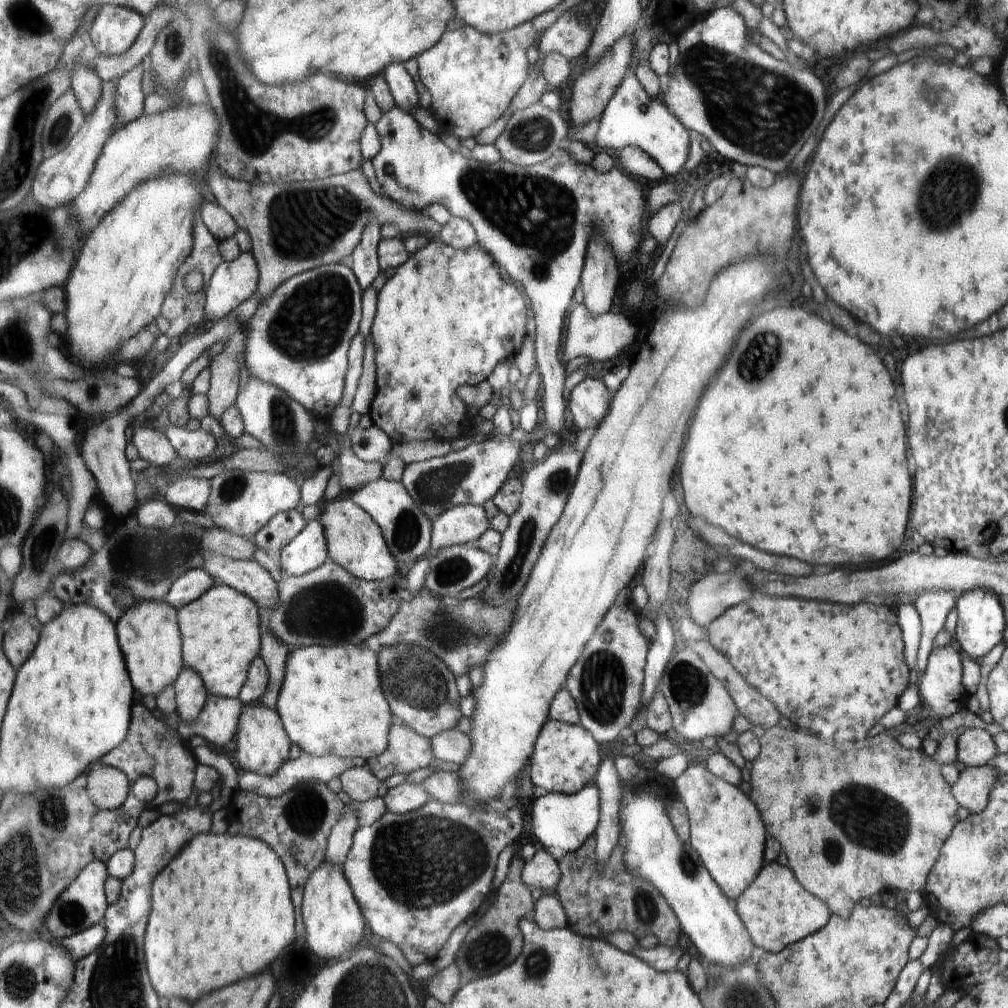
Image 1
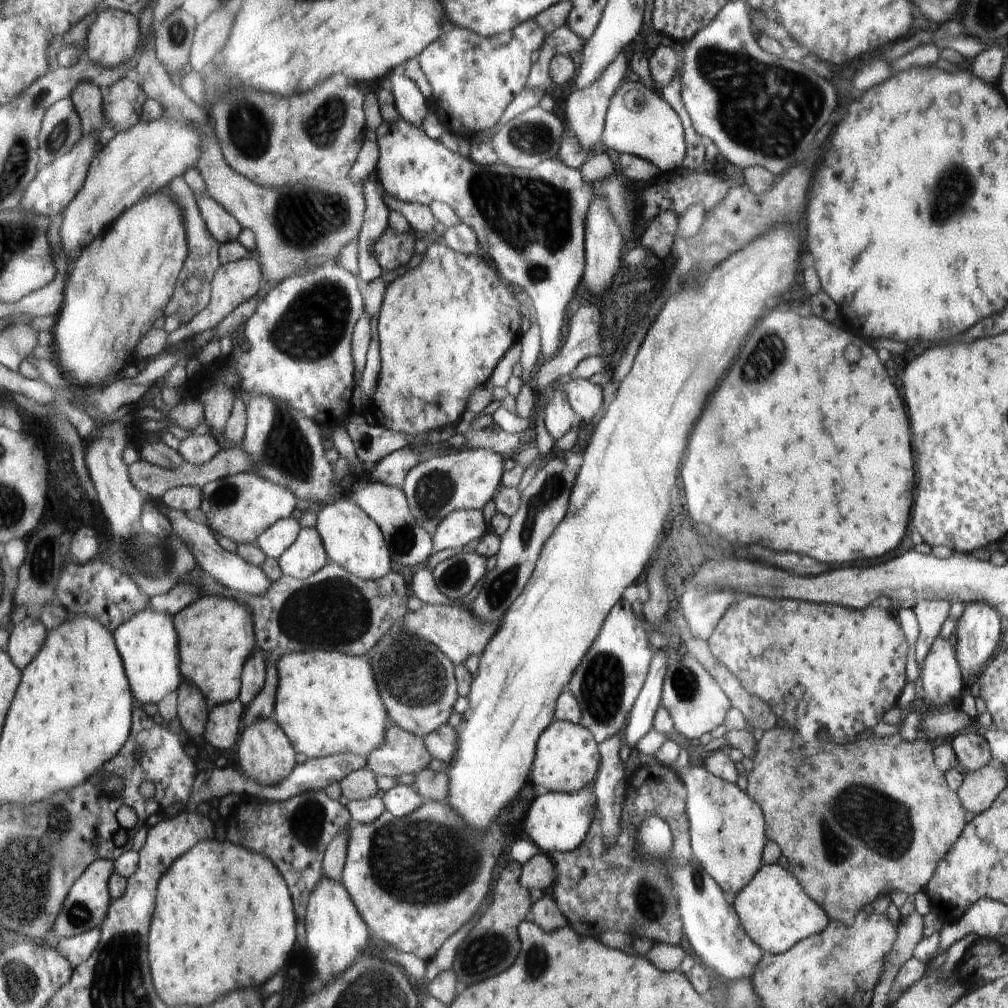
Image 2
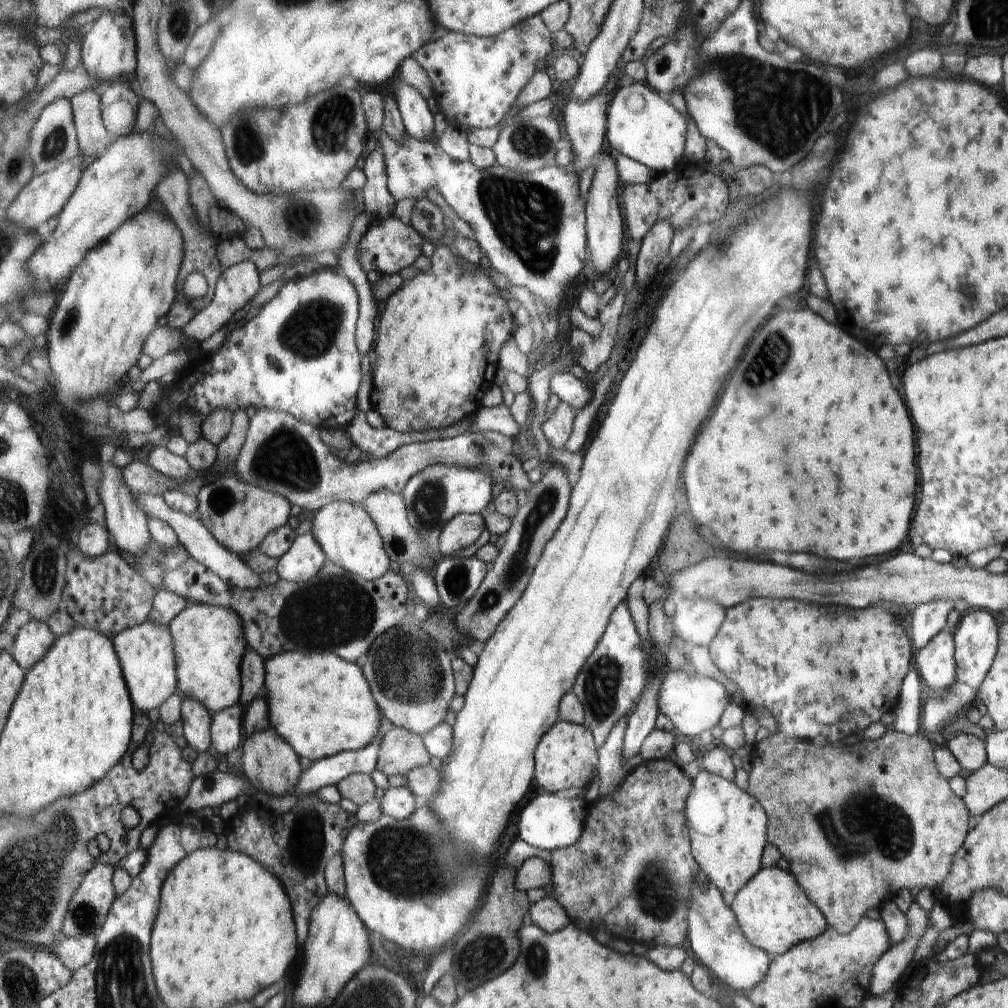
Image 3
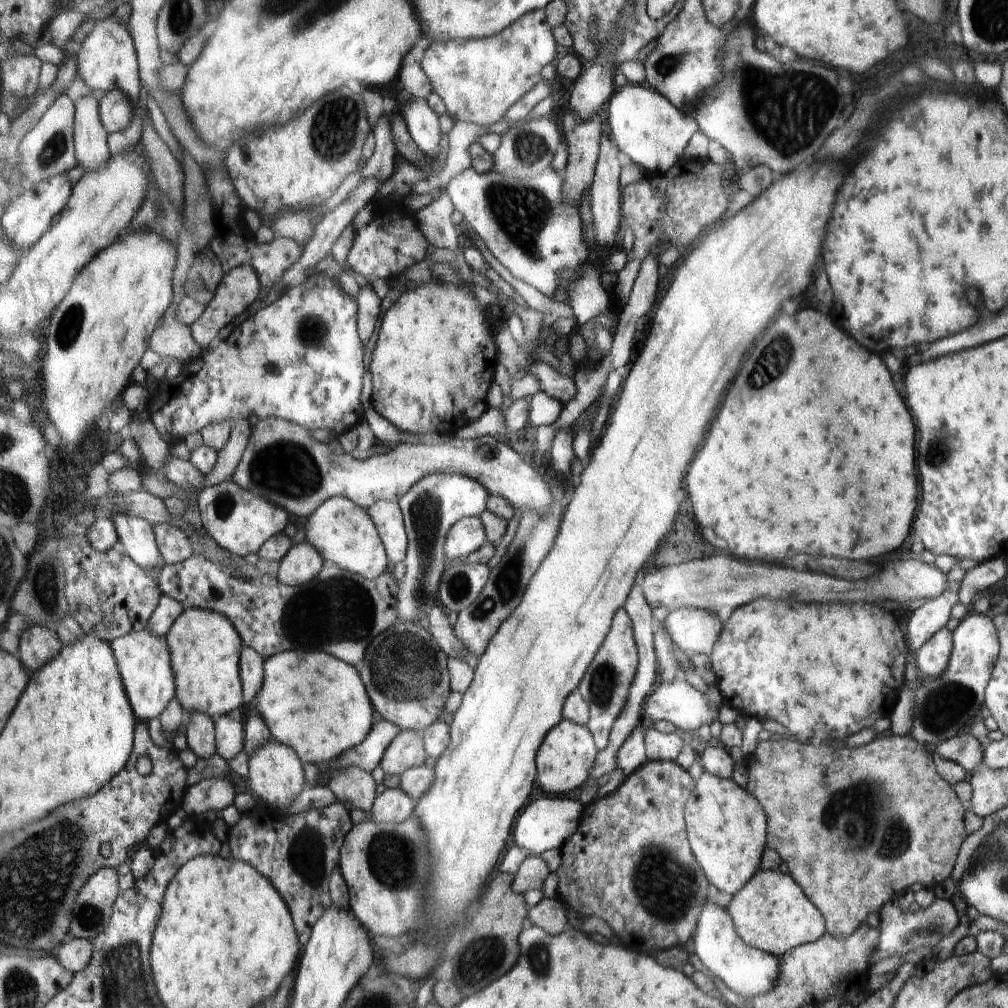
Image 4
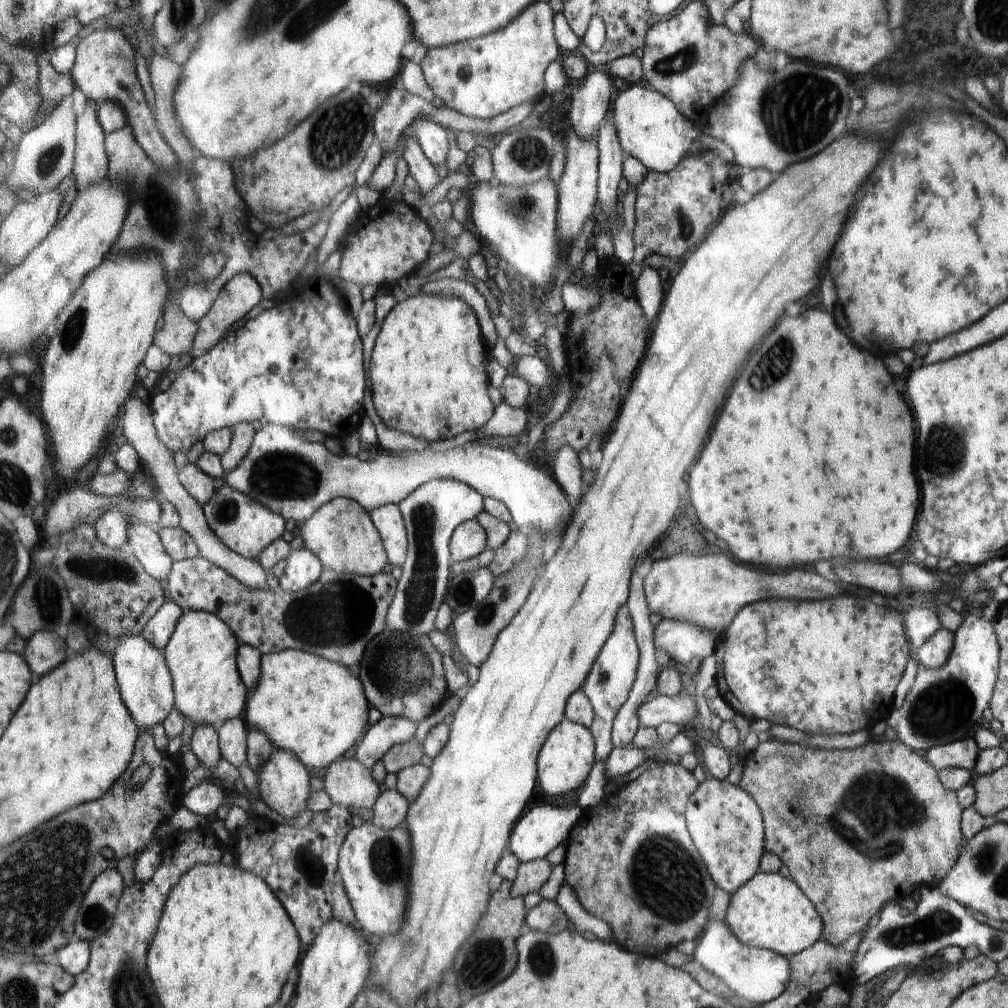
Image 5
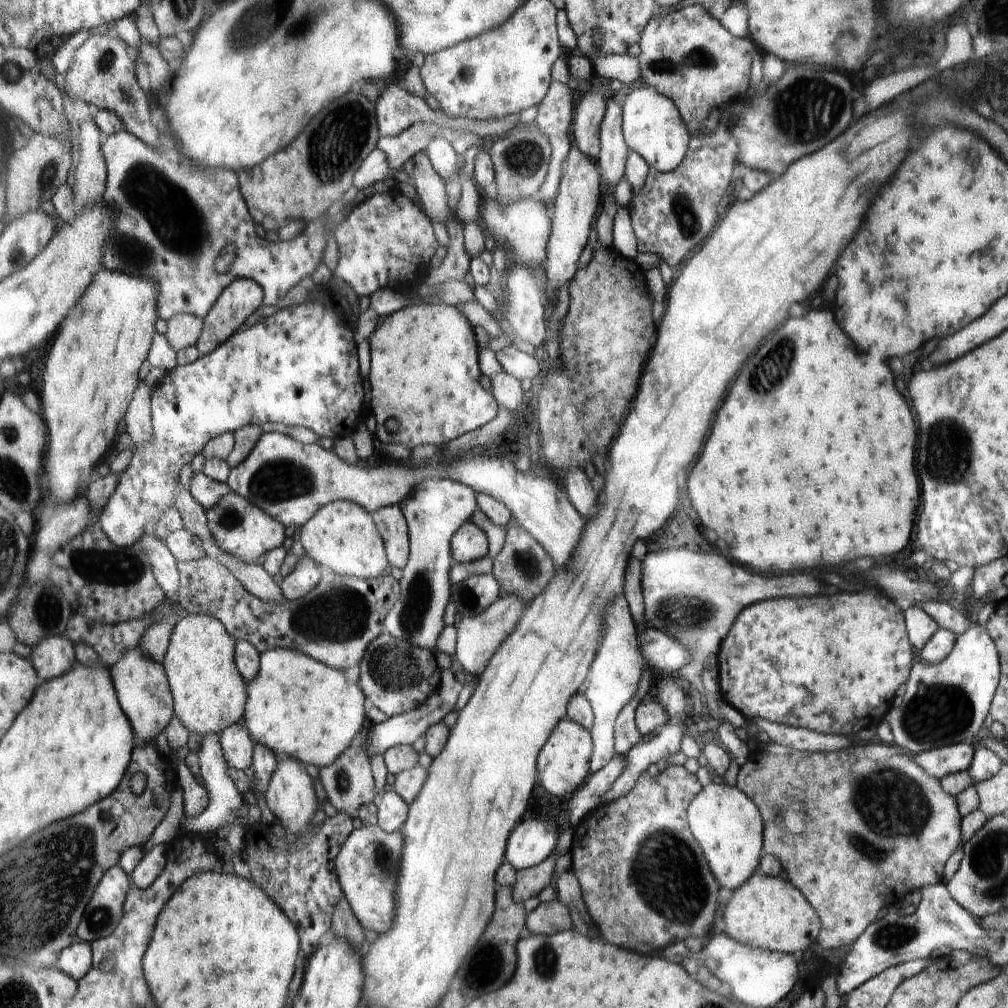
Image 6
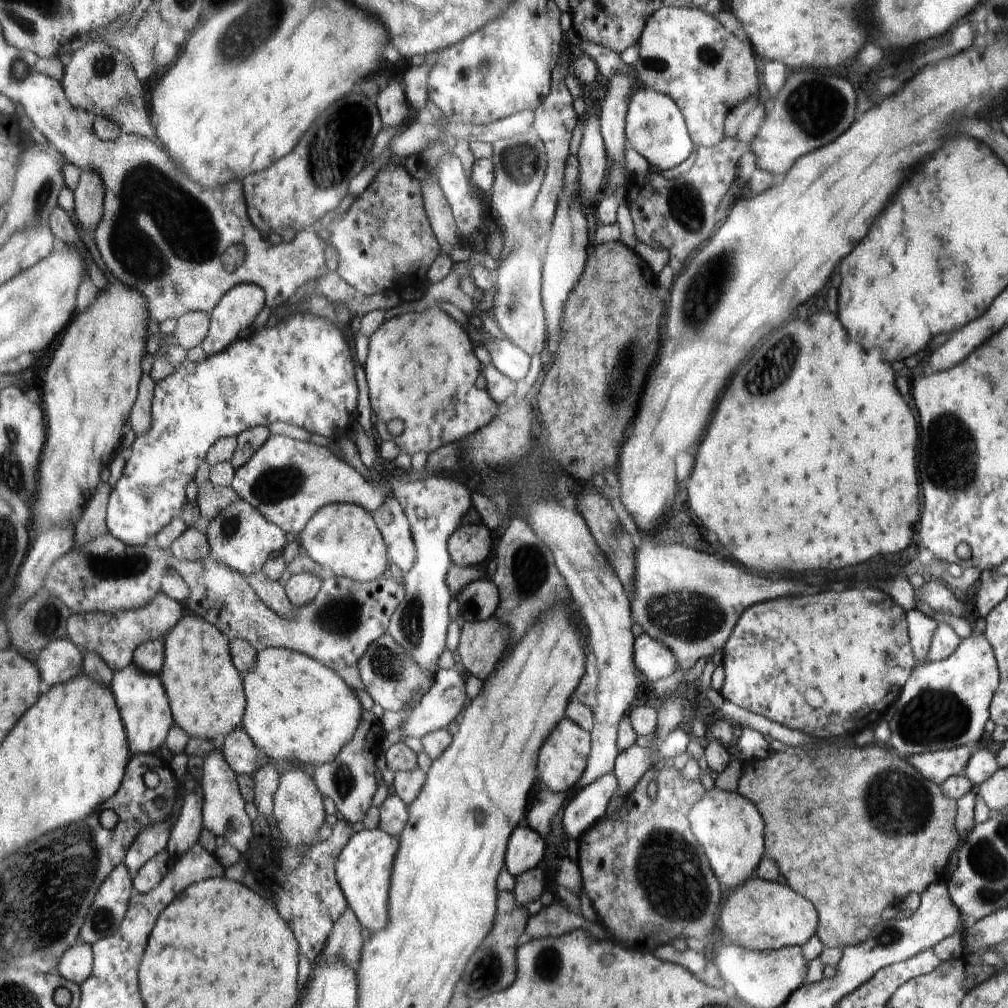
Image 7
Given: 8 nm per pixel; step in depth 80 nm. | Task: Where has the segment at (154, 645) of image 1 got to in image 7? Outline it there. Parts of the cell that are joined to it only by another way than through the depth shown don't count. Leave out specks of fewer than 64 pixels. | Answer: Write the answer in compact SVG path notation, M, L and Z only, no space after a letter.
M130 664L122 670L112 671L111 690L117 698L122 720L126 720L126 732L130 732L130 751L132 754L153 754L154 750L168 739L170 728L176 723L170 709L169 697L165 685L159 676L140 670L136 664Z

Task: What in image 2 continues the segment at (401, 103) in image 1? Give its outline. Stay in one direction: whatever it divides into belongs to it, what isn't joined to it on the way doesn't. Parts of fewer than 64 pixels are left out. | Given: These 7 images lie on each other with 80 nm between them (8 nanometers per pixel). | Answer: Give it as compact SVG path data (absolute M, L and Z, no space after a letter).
M404 68L392 71L387 83L391 87L399 116L411 125L422 128L422 120L426 118L430 108L418 85L406 76Z

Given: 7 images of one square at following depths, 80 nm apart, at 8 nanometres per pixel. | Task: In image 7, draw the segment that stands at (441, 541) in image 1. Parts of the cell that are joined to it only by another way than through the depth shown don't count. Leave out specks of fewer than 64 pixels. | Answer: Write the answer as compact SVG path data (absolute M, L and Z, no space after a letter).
M463 522L449 538L449 554L458 566L482 565L494 551L493 533L483 524Z

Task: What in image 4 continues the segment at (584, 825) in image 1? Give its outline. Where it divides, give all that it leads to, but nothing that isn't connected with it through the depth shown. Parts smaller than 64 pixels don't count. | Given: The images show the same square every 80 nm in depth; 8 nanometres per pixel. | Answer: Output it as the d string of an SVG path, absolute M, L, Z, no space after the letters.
M542 797L534 800L519 814L518 822L514 826L514 842L529 856L539 856L552 849L560 849L577 832L581 824L584 806L580 801L569 800L567 797Z

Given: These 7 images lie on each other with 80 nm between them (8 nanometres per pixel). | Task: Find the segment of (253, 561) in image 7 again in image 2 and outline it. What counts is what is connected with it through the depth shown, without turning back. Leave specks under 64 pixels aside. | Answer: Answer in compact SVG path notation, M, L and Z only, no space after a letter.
M252 471L226 475L201 487L200 510L206 514L208 526L220 536L226 536L239 544L254 543L262 532L280 519L290 517L296 508L296 494L289 489L267 481Z

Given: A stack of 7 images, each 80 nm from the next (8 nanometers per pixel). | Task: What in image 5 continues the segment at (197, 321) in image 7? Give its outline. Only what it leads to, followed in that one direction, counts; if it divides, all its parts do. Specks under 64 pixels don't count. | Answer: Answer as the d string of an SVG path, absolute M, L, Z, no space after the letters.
M176 294L169 296L162 316L164 325L153 337L153 343L170 357L194 351L196 337L196 322L186 318L176 304L176 298Z

